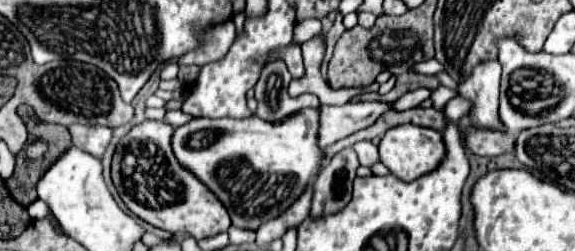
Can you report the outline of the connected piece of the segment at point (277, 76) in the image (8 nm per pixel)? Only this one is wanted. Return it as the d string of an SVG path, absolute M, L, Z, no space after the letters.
M277 59L277 61L271 61L269 65L265 65L257 85L253 87L255 99L259 103L257 117L267 119L267 121L281 121L285 117L289 117L291 113L297 113L299 109L319 105L319 99L289 97L287 95L289 81L291 81L291 75L289 75L285 61Z

